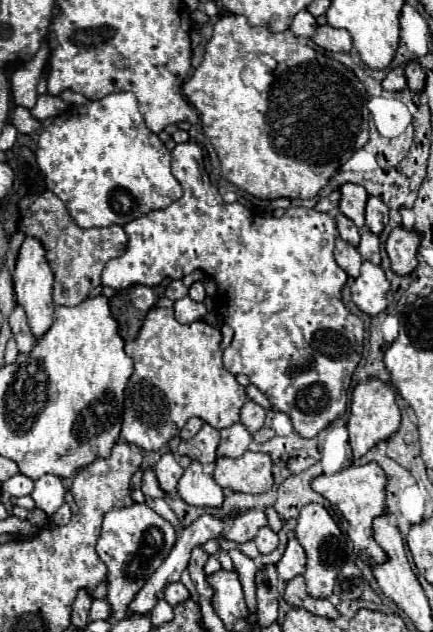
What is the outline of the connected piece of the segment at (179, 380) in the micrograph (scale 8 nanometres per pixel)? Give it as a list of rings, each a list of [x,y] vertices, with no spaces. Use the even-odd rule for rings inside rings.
[[[152,308],[140,328],[140,334],[124,346],[124,352],[134,360],[134,372],[128,380],[124,394],[124,424],[120,438],[140,446],[142,450],[160,450],[170,438],[174,438],[184,428],[184,424],[192,416],[198,416],[216,430],[236,424],[240,420],[240,408],[244,406],[248,396],[246,390],[238,384],[236,376],[224,370],[220,342],[220,330],[206,324],[204,320],[180,324],[174,318],[172,308]]]

